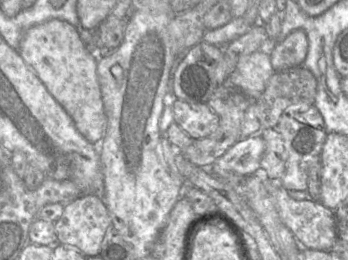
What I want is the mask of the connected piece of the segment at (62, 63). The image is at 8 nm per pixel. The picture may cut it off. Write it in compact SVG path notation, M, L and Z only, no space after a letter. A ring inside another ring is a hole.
M51 19L28 29L18 49L26 64L36 73L54 99L72 118L77 130L100 154L100 143L106 131L106 114L97 75L98 56L81 40L76 28L60 19Z

